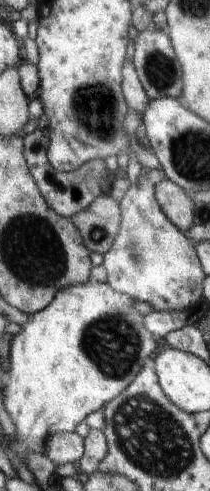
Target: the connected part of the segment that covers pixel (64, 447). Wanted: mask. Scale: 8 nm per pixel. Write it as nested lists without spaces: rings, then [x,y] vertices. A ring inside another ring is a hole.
[[[57,432],[47,438],[43,454],[56,465],[67,462],[77,465],[84,451],[85,441],[76,432]]]

